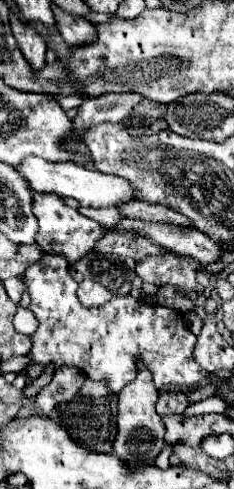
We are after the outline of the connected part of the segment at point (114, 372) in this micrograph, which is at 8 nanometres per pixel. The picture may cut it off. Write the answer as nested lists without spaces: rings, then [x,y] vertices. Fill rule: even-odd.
[[[45,254],[37,264],[25,270],[25,276],[31,294],[29,310],[33,310],[39,322],[31,336],[33,362],[43,366],[51,362],[57,366],[75,366],[91,380],[105,380],[111,392],[119,392],[125,384],[135,380],[137,364],[133,356],[141,356],[157,388],[165,384],[193,386],[209,376],[193,358],[195,334],[187,328],[185,318],[177,310],[159,304],[143,304],[131,294],[115,296],[115,300],[99,308],[83,308],[77,298],[77,284],[69,276],[69,264],[57,254]]]

